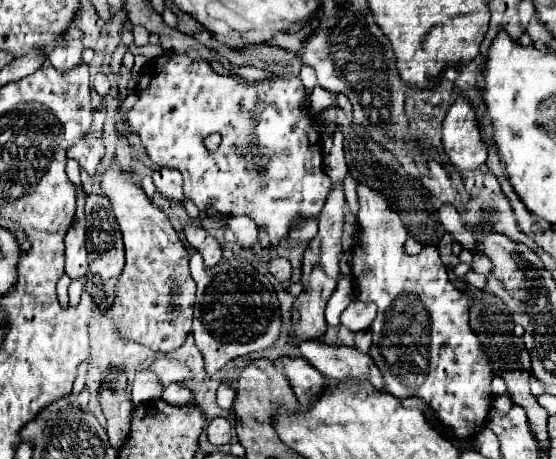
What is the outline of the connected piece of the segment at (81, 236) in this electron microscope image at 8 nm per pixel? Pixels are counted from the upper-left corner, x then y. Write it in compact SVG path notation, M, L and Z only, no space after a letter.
M78 191L76 217L66 233L66 275L72 279L84 279L88 273L88 255L84 247L84 241L86 241L84 199L86 199L86 193Z

